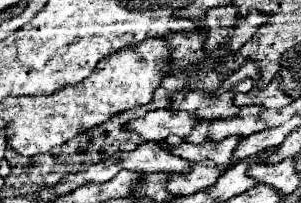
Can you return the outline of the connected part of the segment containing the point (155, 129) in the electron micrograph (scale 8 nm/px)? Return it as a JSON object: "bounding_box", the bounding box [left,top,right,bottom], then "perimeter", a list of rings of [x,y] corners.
{"bounding_box":[127,109,201,141],"perimeter":[[[157,109],[149,111],[141,119],[133,119],[127,123],[129,129],[137,131],[145,141],[163,141],[167,135],[189,135],[201,121],[187,111],[171,111]]]}

